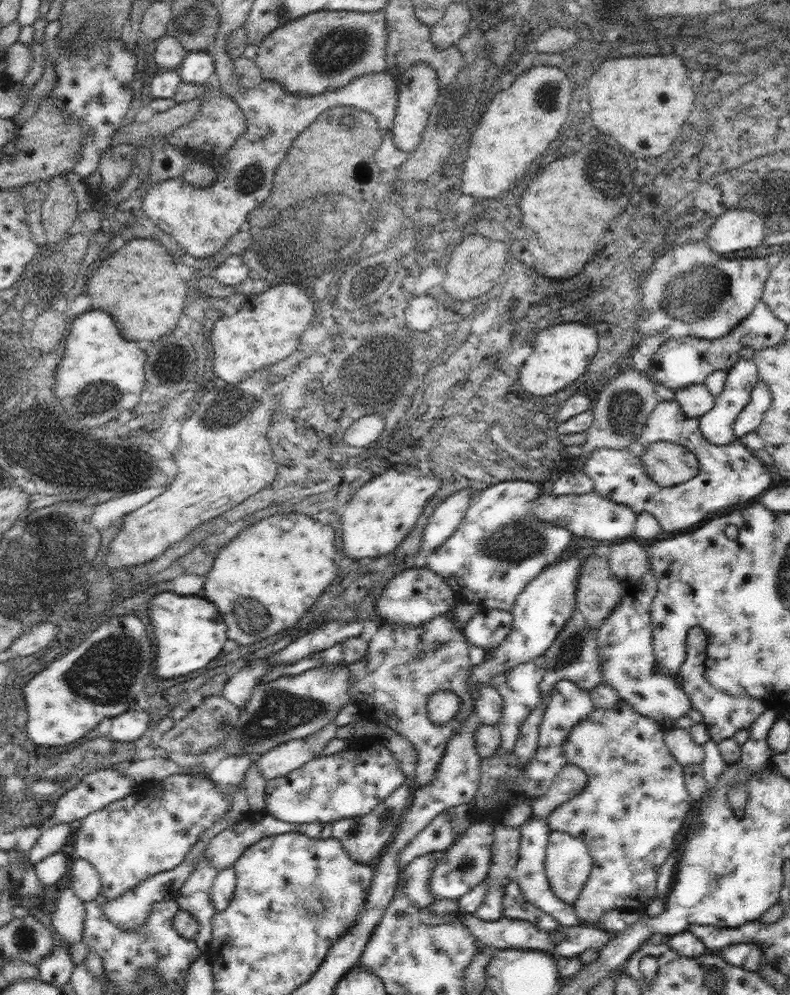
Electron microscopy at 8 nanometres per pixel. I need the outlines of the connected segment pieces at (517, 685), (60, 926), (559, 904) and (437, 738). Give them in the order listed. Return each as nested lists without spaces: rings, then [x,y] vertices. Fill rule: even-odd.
[[[540,655],[535,659],[522,664],[510,670],[499,672],[490,680],[489,684],[496,688],[496,691],[504,700],[504,708],[502,712],[502,720],[497,725],[502,736],[502,744],[497,751],[498,755],[506,755],[513,751],[516,745],[516,739],[520,734],[520,725],[526,721],[526,717],[532,713],[532,710],[540,703],[540,682],[545,673],[545,656]]]
[[[71,883],[60,894],[51,919],[56,932],[69,944],[83,940],[85,901],[77,897]]]
[[[530,816],[526,826],[522,826],[520,831],[520,846],[517,863],[514,873],[512,874],[519,887],[522,889],[523,895],[540,910],[554,917],[561,926],[578,926],[583,922],[578,918],[575,908],[565,903],[552,892],[546,871],[545,871],[545,848],[551,834],[547,820],[544,818],[536,818]]]
[[[446,615],[435,616],[427,623],[413,627],[382,623],[381,626],[378,626],[378,631],[370,638],[363,658],[358,662],[348,664],[350,678],[352,678],[350,696],[352,696],[352,703],[359,708],[360,715],[368,721],[388,725],[394,732],[404,736],[418,752],[415,778],[419,786],[430,784],[435,780],[436,771],[444,757],[448,741],[462,729],[460,725],[464,725],[474,711],[475,700],[468,694],[468,677],[472,677],[474,666],[468,658],[469,646],[462,628],[460,622]],[[438,690],[450,690],[460,698],[458,715],[444,725],[434,725],[428,719],[428,699]]]

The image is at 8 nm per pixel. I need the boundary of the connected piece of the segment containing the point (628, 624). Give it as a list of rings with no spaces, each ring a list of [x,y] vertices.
[[[651,571],[628,584],[628,591],[613,608],[610,616],[597,629],[597,649],[604,671],[604,683],[616,691],[634,711],[653,719],[664,730],[677,727],[678,718],[687,715],[692,702],[675,676],[656,671],[652,646],[651,604],[658,592],[658,580]]]

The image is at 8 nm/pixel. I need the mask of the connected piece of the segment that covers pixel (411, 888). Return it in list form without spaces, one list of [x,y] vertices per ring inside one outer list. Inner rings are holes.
[[[434,851],[414,857],[402,871],[405,876],[404,892],[408,895],[408,900],[419,906],[426,908],[435,901],[435,896],[430,890],[430,877],[435,866],[439,865],[443,857],[443,851]]]

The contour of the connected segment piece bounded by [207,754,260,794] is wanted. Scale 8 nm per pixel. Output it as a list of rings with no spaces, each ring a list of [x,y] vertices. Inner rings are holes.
[[[260,754],[226,756],[207,777],[216,783],[225,794],[232,794],[237,790],[238,784],[245,781],[250,765],[256,763],[258,759],[260,759]]]

